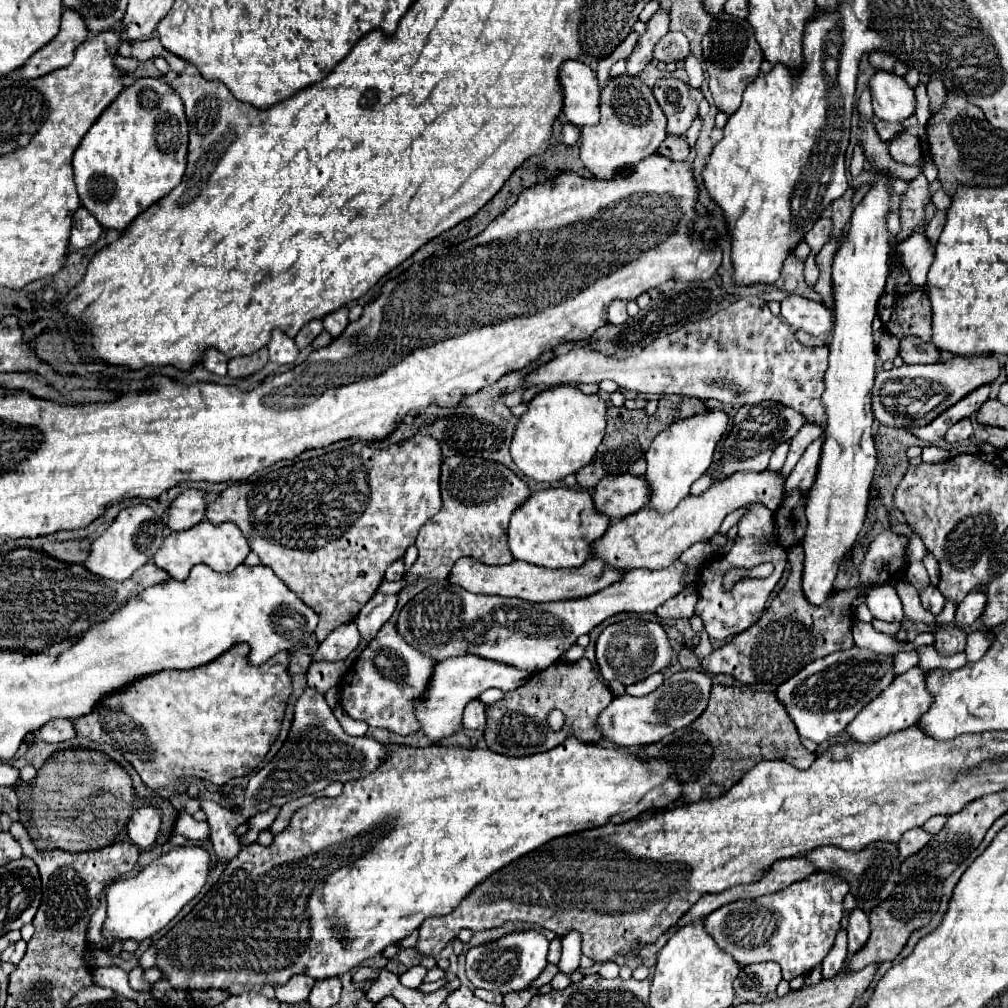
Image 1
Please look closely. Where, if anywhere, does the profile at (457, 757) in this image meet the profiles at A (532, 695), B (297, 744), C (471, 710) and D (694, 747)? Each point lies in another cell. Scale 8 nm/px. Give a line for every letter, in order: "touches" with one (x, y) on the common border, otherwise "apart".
A: touches (542, 751)
B: touches (371, 772)
C: apart
D: touches (672, 766)

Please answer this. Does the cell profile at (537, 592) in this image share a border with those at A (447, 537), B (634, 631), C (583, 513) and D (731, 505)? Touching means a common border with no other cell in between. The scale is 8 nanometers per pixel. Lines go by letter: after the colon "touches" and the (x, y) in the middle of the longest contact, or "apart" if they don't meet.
A: touches (476, 560)
B: apart
C: touches (552, 568)
D: touches (609, 564)

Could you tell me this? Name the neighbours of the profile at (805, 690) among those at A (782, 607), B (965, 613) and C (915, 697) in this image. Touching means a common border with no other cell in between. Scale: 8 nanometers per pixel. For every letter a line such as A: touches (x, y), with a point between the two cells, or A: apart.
A: touches (816, 659)
B: apart
C: touches (870, 702)

